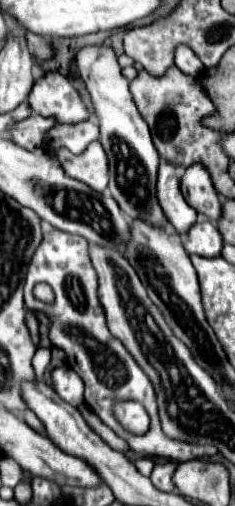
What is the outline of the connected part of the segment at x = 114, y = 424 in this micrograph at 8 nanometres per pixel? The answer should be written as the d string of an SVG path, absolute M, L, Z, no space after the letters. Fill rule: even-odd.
M49 229L43 237L43 243L39 245L37 253L31 259L27 281L25 281L25 305L27 309L41 309L41 313L49 313L53 317L53 325L49 327L49 341L51 345L63 349L69 355L71 369L83 379L85 383L85 403L101 417L105 425L109 425L119 437L123 437L129 447L137 453L149 453L159 455L167 459L177 461L191 461L199 457L211 457L217 453L213 445L191 445L183 441L169 439L159 425L157 415L157 401L155 391L149 381L149 377L141 371L141 367L133 361L129 351L123 347L119 339L115 339L107 325L105 325L105 313L97 299L97 275L91 267L89 255L87 255L87 241L81 235L71 235L59 229ZM45 281L53 287L57 301L53 305L41 303L33 297L31 289L35 283ZM117 401L141 401L141 405L147 409L151 417L149 431L145 435L133 435L127 429L121 427L121 423L113 415L113 405Z

